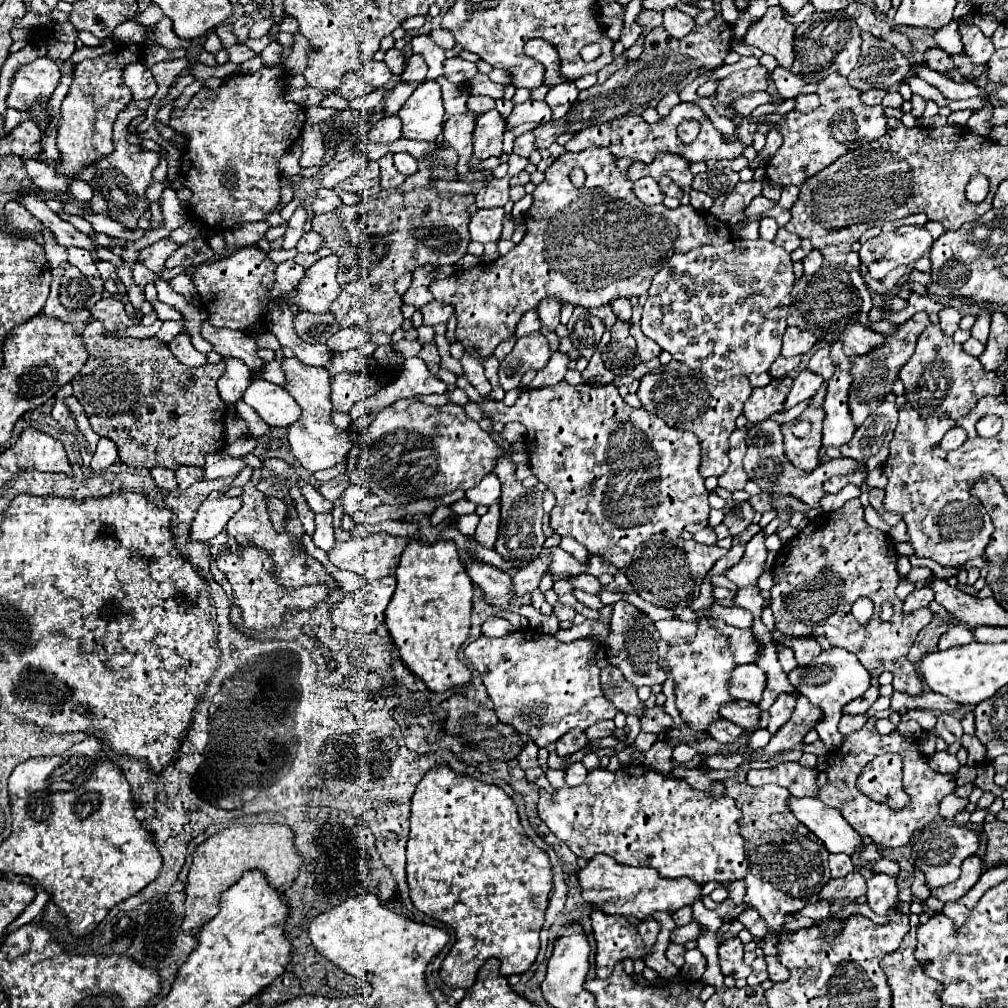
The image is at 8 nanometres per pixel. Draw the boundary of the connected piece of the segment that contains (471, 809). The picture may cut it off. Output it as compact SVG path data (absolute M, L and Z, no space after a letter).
M441 763L437 767L433 767L421 781L419 785L415 787L415 793L413 793L413 799L411 799L411 835L409 835L409 841L407 841L407 883L409 883L409 889L411 889L411 901L413 905L437 919L437 921L443 921L447 923L449 927L455 929L455 935L457 935L457 941L455 945L451 947L449 955L445 957L443 965L441 965L441 979L451 985L451 987L463 987L463 989L469 989L473 983L475 983L475 977L477 977L477 971L479 967L489 959L489 957L497 957L501 961L501 975L521 975L525 973L533 963L535 963L535 957L539 953L539 931L541 931L541 925L543 925L543 917L545 917L545 909L547 909L547 903L549 903L549 891L553 887L553 871L551 871L551 863L549 863L549 855L539 849L523 831L521 823L519 823L519 815L517 815L517 805L513 803L513 799L497 785L491 785L491 783L481 783L479 779L473 779L469 775L463 775L463 773L455 773L447 763Z

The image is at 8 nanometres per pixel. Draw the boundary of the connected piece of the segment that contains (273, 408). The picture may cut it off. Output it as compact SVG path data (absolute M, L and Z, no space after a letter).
M253 379L243 395L243 401L253 407L271 427L289 427L301 417L301 407L295 403L289 391L265 379Z

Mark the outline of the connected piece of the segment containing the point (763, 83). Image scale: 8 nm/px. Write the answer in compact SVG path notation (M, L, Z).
M763 65L743 69L723 77L713 95L721 105L731 107L733 101L753 91L767 91L767 69Z

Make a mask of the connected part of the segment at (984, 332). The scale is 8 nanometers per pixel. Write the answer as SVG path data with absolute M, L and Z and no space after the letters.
M981 309L981 313L977 315L975 325L971 327L971 335L973 335L975 339L979 339L981 343L987 343L989 323L991 323L991 311L989 311L989 309Z

